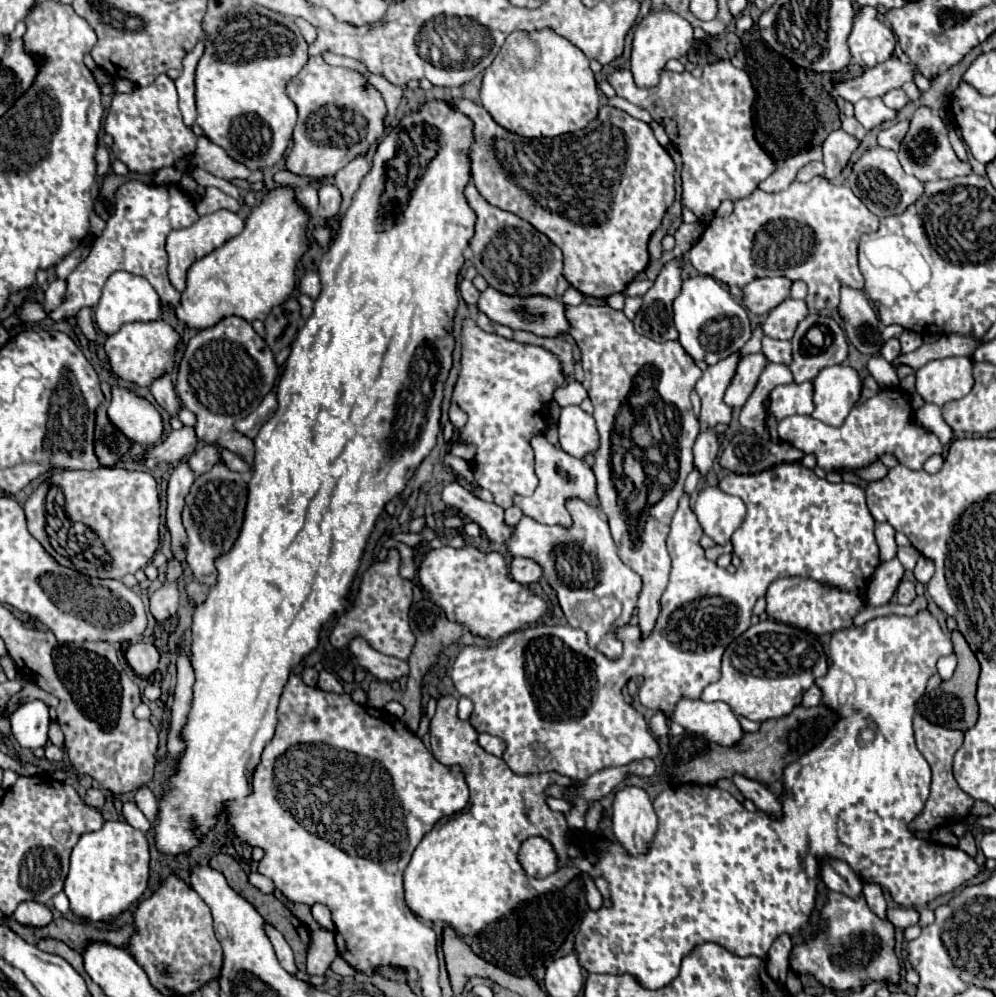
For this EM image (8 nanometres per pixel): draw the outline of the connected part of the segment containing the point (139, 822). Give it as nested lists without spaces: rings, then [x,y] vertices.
[[[124,802],[124,808],[122,808],[122,812],[124,812],[124,818],[126,818],[126,822],[130,824],[130,826],[134,826],[134,828],[138,828],[138,830],[142,830],[142,832],[148,832],[150,830],[150,822],[146,820],[146,816],[140,812],[140,808],[136,806],[136,802]]]

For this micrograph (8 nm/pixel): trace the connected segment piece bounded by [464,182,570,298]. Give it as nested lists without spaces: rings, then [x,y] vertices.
[[[472,182],[466,186],[464,194],[478,216],[470,248],[474,250],[474,264],[480,268],[478,272],[484,276],[488,286],[502,294],[544,294],[548,298],[560,298],[570,286],[562,276],[562,250],[526,220],[488,204]]]

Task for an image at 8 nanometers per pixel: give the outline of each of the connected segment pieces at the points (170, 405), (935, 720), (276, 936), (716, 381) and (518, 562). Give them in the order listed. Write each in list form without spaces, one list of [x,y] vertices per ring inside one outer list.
[[[168,374],[160,376],[158,380],[154,380],[152,386],[150,386],[150,392],[152,392],[152,396],[156,398],[156,402],[158,402],[170,416],[178,416],[178,414],[180,414],[182,404],[180,404],[180,400],[178,400],[178,396],[176,396],[176,390],[174,390],[174,386],[172,386]]]
[[[958,630],[952,632],[952,644],[954,644],[954,652],[958,656],[958,668],[956,668],[954,676],[950,680],[942,682],[938,686],[938,690],[924,694],[922,696],[922,704],[920,704],[920,700],[916,702],[916,710],[924,718],[928,718],[928,722],[932,722],[932,724],[938,724],[938,726],[944,726],[944,728],[950,728],[950,730],[966,732],[966,730],[970,730],[976,724],[976,718],[978,718],[976,682],[978,682],[980,664],[978,664],[976,656],[974,656],[974,652],[970,650],[970,646],[966,644],[964,636]]]
[[[264,922],[264,932],[268,934],[272,946],[274,946],[274,952],[282,964],[284,970],[288,970],[290,974],[296,974],[296,966],[294,966],[294,956],[292,956],[292,950],[288,946],[288,942],[284,940],[284,936],[274,928],[274,926],[268,926],[268,922]]]
[[[740,352],[730,354],[728,358],[710,366],[696,382],[696,392],[702,400],[702,410],[700,410],[702,432],[716,424],[730,424],[734,410],[724,402],[724,392],[736,374],[738,362],[740,362]]]
[[[514,558],[510,562],[510,576],[520,584],[532,584],[542,578],[542,570],[540,564],[530,558]]]

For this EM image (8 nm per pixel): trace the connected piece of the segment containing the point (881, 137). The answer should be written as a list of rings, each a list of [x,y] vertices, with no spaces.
[[[900,120],[894,126],[890,126],[878,134],[878,144],[896,152],[900,148],[900,142],[906,136],[906,132],[908,132],[908,120]]]

